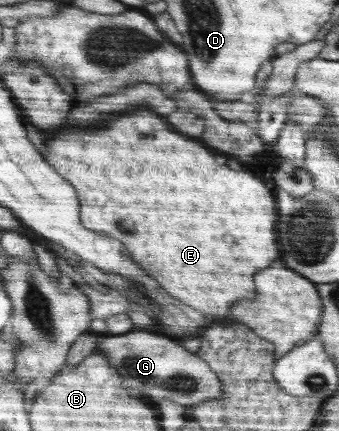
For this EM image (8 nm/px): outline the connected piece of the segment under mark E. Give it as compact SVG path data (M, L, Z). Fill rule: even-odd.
M148 110L108 120L100 130L64 130L44 139L44 157L76 186L76 194L84 202L84 206L79 206L79 214L84 212L80 214L84 216L84 226L120 238L132 260L170 296L220 323L234 322L229 316L234 302L256 298L254 274L268 268L280 256L276 230L272 230L278 222L276 202L258 178L218 166L216 156L208 148L172 132L166 122Z

